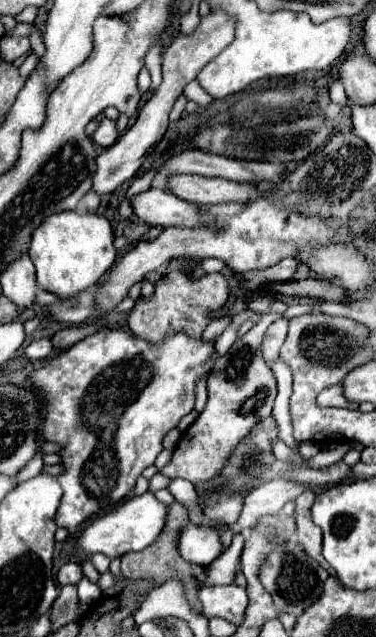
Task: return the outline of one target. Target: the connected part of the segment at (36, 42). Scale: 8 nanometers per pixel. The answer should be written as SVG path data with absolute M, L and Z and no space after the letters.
M33 25L33 31L29 35L29 41L30 41L30 46L31 49L34 51L38 57L42 57L45 53L45 46L43 43L42 35L41 33L38 33L38 30L36 27Z

